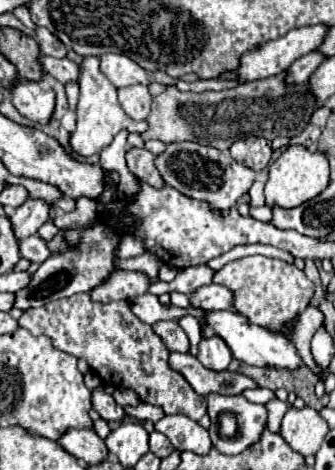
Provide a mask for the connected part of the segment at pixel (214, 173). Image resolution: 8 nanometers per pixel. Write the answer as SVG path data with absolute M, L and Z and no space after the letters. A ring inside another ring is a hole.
M197 142L169 144L167 150L157 156L155 164L169 186L177 188L181 194L189 198L209 200L209 204L213 204L213 208L221 212L229 212L229 208L237 202L237 198L249 192L255 180L255 172L251 168L245 168L243 164L237 164L229 156L229 150L217 150Z

